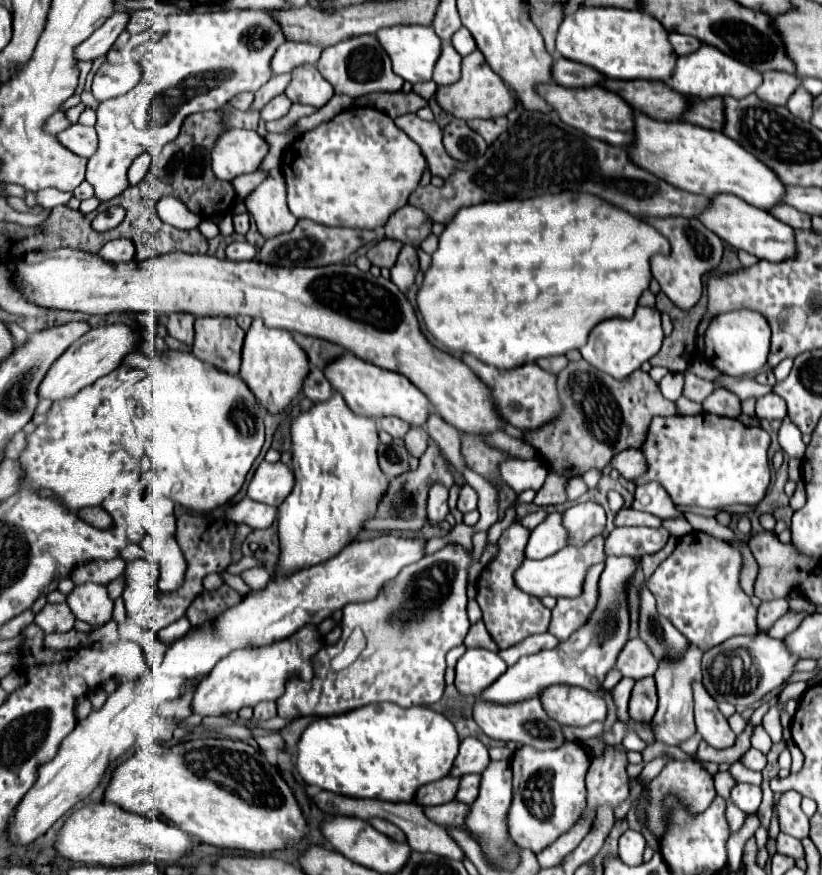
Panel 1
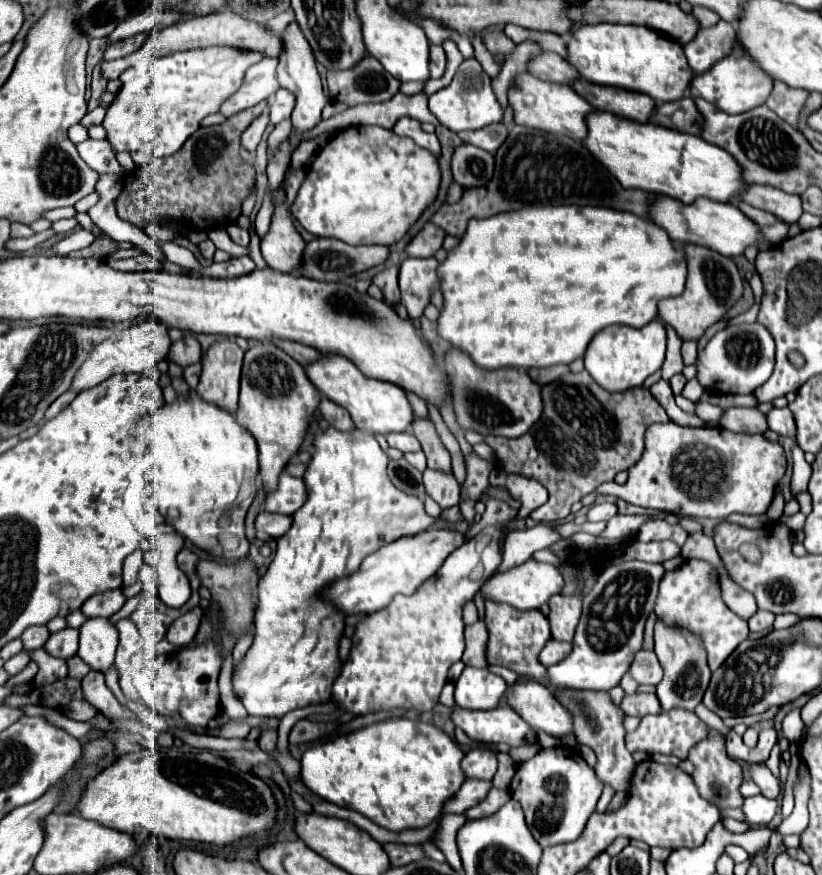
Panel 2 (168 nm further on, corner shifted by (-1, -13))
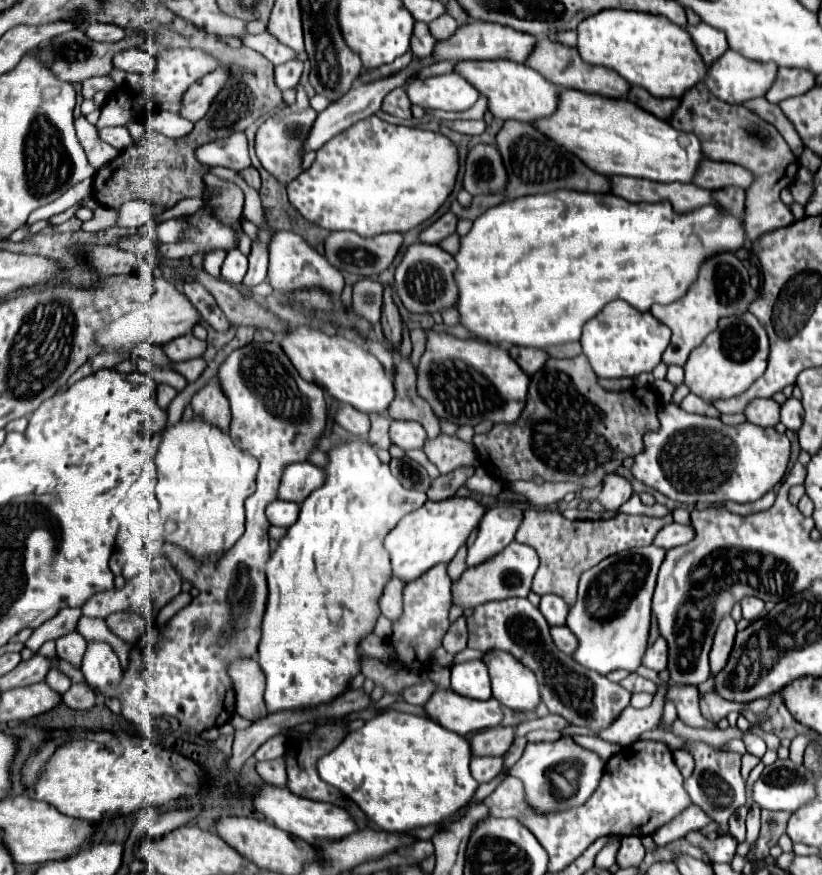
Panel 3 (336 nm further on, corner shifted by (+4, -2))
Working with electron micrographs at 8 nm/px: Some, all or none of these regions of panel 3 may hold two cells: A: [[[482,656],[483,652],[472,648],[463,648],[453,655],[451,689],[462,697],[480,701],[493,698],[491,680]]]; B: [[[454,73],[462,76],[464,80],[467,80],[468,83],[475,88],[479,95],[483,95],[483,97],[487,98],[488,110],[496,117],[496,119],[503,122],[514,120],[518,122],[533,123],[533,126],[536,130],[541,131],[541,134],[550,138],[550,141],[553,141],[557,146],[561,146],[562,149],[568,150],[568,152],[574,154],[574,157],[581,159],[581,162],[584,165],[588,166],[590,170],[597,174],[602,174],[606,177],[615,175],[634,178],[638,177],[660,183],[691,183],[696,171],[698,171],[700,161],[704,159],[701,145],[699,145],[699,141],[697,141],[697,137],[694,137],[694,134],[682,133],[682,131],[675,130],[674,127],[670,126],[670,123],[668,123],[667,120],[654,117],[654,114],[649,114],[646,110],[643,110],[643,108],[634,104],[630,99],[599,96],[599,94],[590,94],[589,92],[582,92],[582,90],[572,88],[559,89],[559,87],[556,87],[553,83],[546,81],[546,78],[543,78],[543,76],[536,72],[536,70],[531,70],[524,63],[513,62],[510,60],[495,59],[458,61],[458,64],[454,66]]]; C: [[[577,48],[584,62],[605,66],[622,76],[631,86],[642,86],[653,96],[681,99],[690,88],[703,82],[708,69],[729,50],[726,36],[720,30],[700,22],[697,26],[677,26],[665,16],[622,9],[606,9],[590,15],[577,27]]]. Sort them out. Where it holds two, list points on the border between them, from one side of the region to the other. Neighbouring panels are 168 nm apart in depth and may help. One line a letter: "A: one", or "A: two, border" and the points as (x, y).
A: two, border (481, 659), (456, 663), (451, 667)
B: two, border (559, 89), (557, 103), (553, 111), (548, 116), (540, 117), (533, 123)
C: two, border (685, 27), (702, 60), (709, 66)

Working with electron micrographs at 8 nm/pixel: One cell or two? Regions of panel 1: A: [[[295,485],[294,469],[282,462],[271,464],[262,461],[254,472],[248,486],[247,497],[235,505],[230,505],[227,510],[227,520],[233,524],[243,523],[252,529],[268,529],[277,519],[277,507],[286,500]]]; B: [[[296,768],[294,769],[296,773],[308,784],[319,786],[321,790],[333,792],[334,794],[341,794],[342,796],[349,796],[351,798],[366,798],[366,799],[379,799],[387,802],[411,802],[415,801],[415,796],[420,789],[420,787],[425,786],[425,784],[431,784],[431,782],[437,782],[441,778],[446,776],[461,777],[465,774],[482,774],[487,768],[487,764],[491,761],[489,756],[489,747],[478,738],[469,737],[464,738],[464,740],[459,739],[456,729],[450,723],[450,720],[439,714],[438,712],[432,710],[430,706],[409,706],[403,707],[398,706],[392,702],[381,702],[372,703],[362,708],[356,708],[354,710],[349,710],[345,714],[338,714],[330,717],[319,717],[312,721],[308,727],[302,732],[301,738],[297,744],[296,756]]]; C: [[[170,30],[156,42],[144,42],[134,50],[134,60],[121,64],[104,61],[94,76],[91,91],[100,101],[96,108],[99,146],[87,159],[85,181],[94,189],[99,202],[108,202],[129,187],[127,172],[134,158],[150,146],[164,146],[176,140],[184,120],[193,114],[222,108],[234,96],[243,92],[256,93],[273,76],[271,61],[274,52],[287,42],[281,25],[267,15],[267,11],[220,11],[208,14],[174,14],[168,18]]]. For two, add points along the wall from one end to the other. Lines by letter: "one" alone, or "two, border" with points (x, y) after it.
A: two, border (247, 497), (262, 503), (276, 507)
B: two, border (461, 740), (455, 757), (449, 774)
C: two, border (137, 62), (141, 70), (139, 80), (128, 91), (116, 97), (103, 99), (100, 102)

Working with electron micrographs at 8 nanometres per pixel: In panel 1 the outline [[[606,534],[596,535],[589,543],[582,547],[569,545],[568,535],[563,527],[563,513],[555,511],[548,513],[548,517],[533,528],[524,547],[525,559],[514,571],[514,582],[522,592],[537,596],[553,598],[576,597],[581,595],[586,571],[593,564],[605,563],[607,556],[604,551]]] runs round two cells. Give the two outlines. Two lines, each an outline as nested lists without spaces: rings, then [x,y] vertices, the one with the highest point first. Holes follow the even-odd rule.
[[[555,511],[533,528],[524,547],[525,559],[541,559],[569,546],[568,535],[563,527],[563,513]]]
[[[606,534],[596,535],[589,543],[582,547],[573,545],[561,548],[560,551],[541,559],[524,559],[518,569],[514,571],[514,582],[522,592],[537,596],[542,599],[544,596],[553,598],[576,597],[581,595],[583,581],[586,571],[589,571],[593,564],[605,563],[607,556],[604,551]]]

